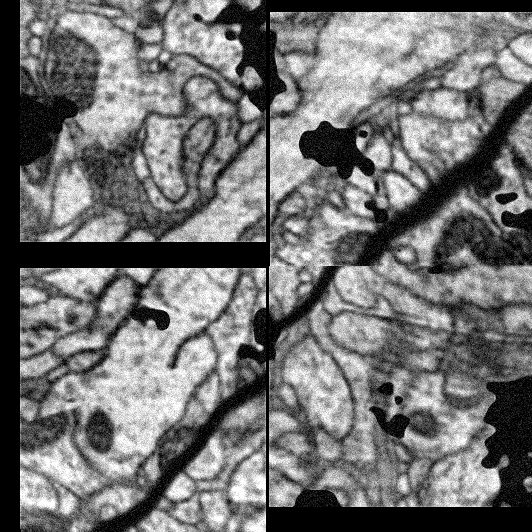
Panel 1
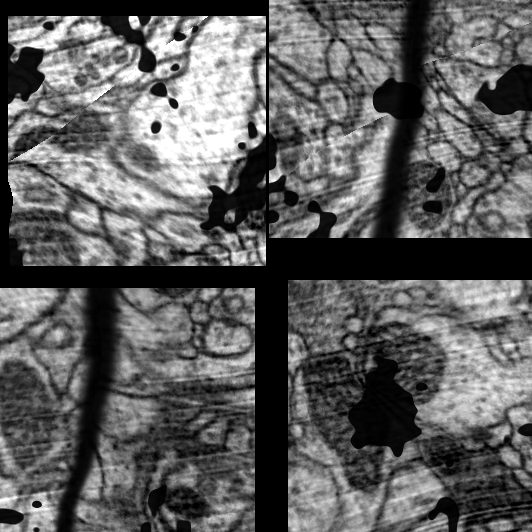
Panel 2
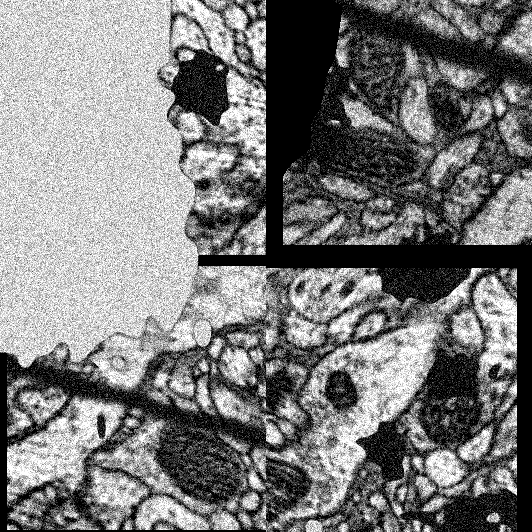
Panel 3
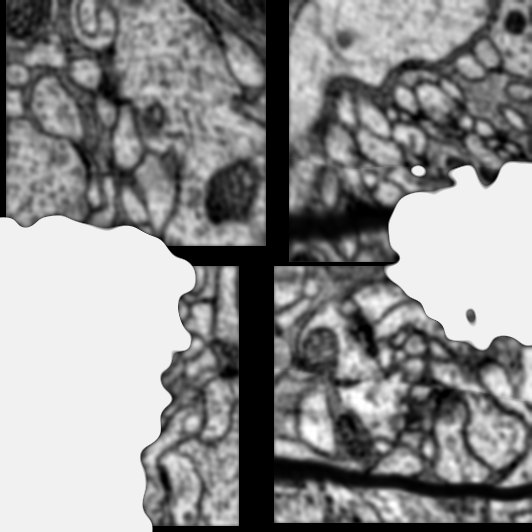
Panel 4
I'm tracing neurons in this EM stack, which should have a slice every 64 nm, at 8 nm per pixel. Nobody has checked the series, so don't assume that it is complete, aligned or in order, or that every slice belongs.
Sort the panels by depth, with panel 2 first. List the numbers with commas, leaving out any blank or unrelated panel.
2, 1, 3, 4

